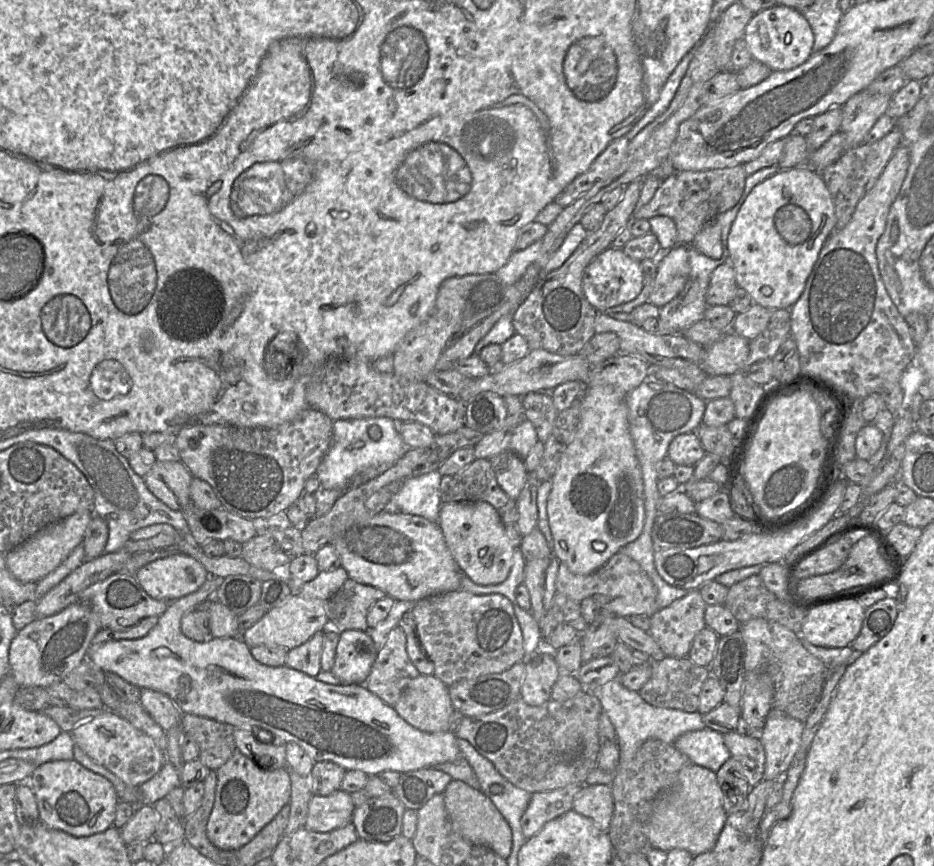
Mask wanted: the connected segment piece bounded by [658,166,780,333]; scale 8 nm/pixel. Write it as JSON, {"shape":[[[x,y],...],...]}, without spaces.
{"shape":[[[771,166],[768,168],[763,168],[761,170],[758,170],[757,172],[751,175],[748,175],[745,180],[744,191],[739,202],[731,209],[715,217],[714,221],[716,221],[721,227],[721,241],[722,241],[722,247],[723,247],[723,253],[721,258],[719,259],[709,258],[704,254],[702,254],[701,252],[699,252],[693,245],[685,245],[688,251],[690,275],[683,290],[674,299],[672,299],[666,305],[660,308],[658,319],[661,321],[663,329],[665,331],[676,332],[676,333],[684,332],[690,326],[692,326],[693,324],[695,324],[696,322],[704,318],[705,310],[708,307],[706,303],[706,293],[707,293],[708,285],[710,283],[710,278],[711,278],[712,272],[718,266],[720,266],[721,264],[724,264],[729,258],[728,235],[729,235],[731,226],[737,216],[737,213],[739,212],[742,204],[744,203],[747,196],[750,194],[752,189],[757,184],[760,184],[767,178],[776,174],[779,170],[780,168],[778,166]]]}

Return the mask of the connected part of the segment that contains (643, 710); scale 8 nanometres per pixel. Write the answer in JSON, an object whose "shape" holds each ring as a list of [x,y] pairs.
{"shape":[[[619,677],[598,686],[594,690],[587,690],[595,695],[602,705],[603,711],[614,726],[616,741],[620,750],[619,762],[628,762],[638,747],[647,739],[659,739],[668,744],[688,731],[700,730],[706,727],[703,716],[699,712],[685,712],[678,709],[655,707],[645,702],[639,692],[625,688]]]}

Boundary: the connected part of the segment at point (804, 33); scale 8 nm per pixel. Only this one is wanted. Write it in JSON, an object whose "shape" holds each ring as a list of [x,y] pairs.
{"shape":[[[775,5],[755,14],[747,24],[743,39],[754,60],[768,66],[772,72],[798,67],[812,54],[814,34],[806,18],[797,10]]]}

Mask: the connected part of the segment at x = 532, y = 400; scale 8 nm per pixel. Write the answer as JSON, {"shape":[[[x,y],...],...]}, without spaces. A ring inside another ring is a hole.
{"shape":[[[530,392],[521,398],[525,419],[532,422],[538,441],[546,443],[559,411],[550,392]]]}

